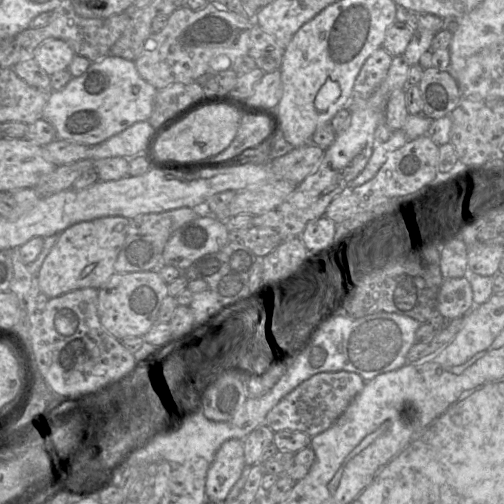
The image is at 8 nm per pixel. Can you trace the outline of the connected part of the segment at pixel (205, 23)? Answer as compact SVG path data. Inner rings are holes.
M211 2L197 11L183 5L169 16L167 25L160 32L151 34L145 41L142 52L134 61L136 69L157 90L173 84L190 84L203 74L216 75L232 69L237 59L248 55L250 34L255 25L254 18L245 18Z

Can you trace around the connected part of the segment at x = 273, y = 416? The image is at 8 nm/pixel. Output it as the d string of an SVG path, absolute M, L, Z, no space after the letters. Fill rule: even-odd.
M348 371L321 372L301 383L267 414L265 424L275 433L282 430L300 431L311 437L328 428L346 411L365 386L364 379Z

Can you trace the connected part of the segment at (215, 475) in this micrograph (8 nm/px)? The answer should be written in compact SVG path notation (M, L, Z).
M244 439L225 441L207 472L205 491L208 501L224 501L245 467Z

